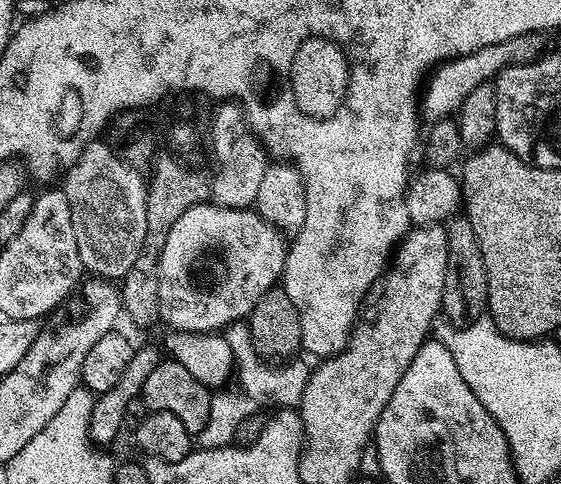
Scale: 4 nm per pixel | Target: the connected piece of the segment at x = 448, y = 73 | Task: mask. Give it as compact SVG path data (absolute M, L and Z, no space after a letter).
M530 32L527 36L515 36L506 42L498 42L494 46L482 46L482 50L474 50L474 54L459 56L453 60L446 60L439 68L427 77L422 88L422 104L424 100L424 116L428 122L435 122L448 117L460 107L460 103L474 90L474 86L495 81L503 68L511 64L525 64L535 60L545 51L545 37L538 32Z

